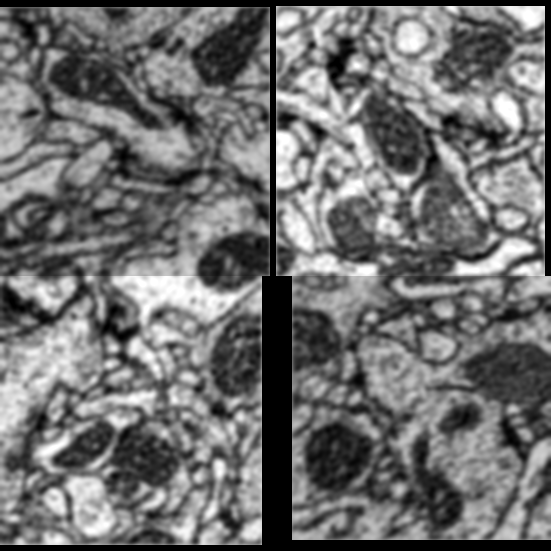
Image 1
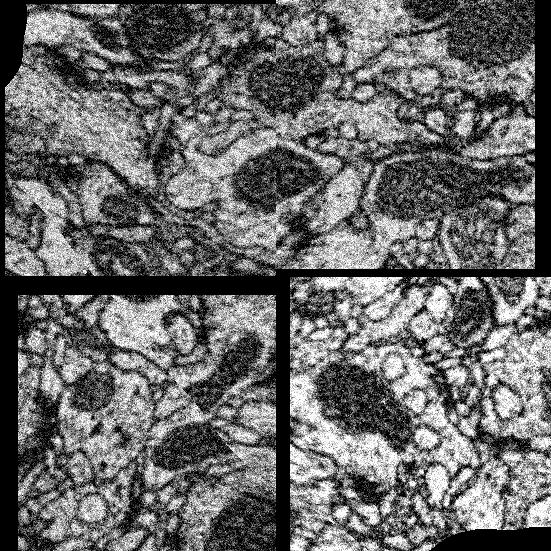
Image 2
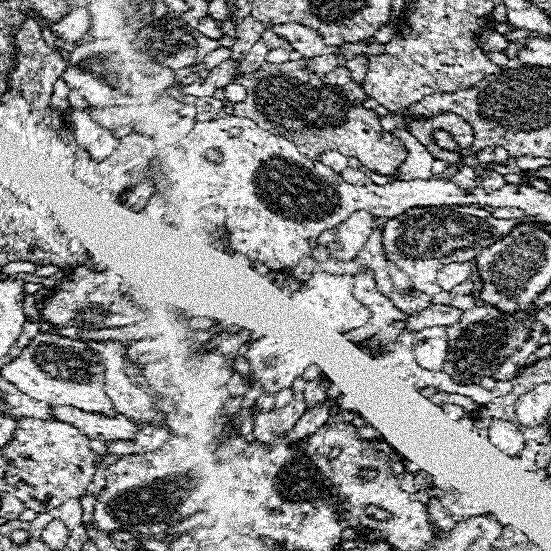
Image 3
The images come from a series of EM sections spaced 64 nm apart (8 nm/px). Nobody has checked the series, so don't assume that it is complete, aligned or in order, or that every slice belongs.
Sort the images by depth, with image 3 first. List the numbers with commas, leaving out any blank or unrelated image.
3, 1, 2

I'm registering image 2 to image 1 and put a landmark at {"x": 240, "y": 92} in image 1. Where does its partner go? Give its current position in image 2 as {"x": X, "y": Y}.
{"x": 352, "y": 352}

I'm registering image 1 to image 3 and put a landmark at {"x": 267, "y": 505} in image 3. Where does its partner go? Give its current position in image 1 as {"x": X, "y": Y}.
{"x": 188, "y": 49}

